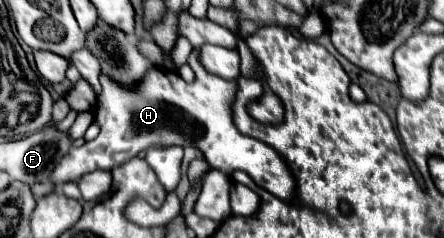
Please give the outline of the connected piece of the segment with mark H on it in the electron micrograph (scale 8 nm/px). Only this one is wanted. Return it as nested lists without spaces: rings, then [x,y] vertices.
[[[198,50],[192,52],[190,62],[196,72],[196,80],[192,84],[186,84],[176,72],[156,66],[150,68],[140,82],[128,88],[112,80],[108,74],[102,74],[102,92],[94,106],[100,134],[84,146],[70,150],[68,156],[64,156],[64,160],[54,168],[52,182],[76,182],[82,174],[92,170],[112,170],[128,158],[134,158],[154,146],[194,146],[202,150],[206,162],[214,170],[220,170],[226,176],[236,170],[244,170],[264,190],[280,196],[282,200],[294,200],[294,178],[288,172],[284,158],[268,144],[240,134],[232,122],[230,106],[236,94],[236,80],[222,80],[208,74],[198,62]]]

